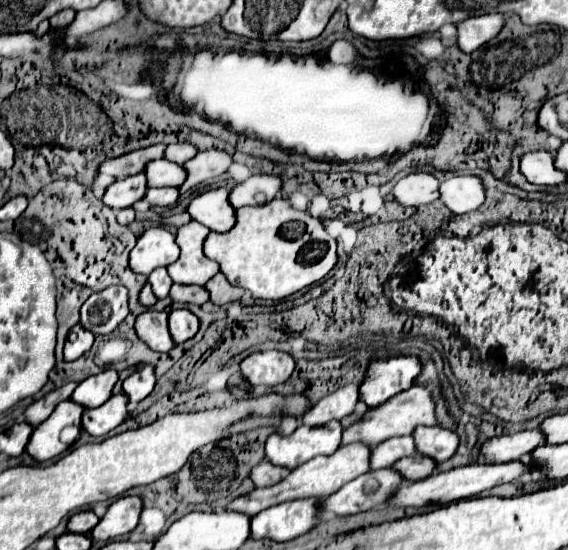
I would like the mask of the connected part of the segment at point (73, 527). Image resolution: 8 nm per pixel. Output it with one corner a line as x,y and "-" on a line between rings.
91,509
79,511
79,513
69,517
67,531
71,531
71,533
89,533
97,525
97,521
99,521
99,517

